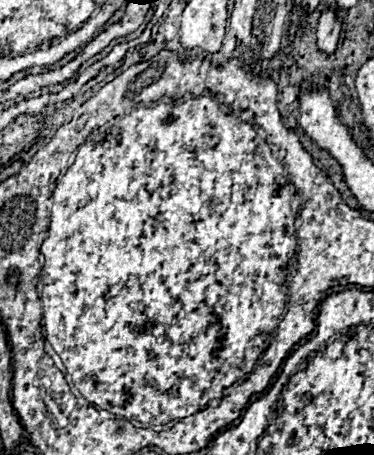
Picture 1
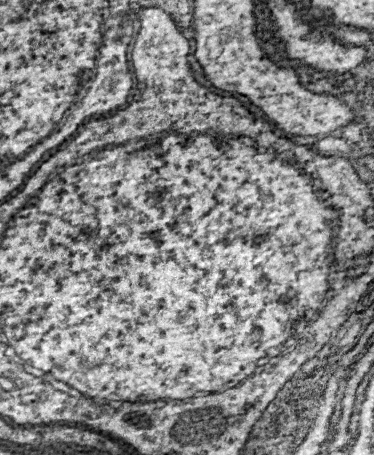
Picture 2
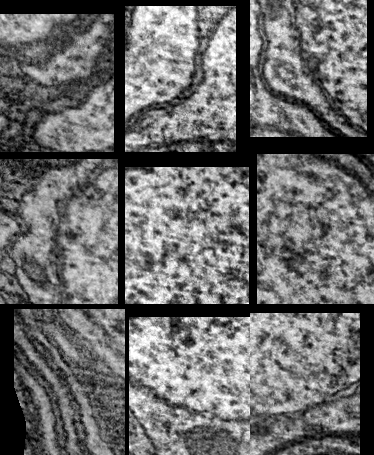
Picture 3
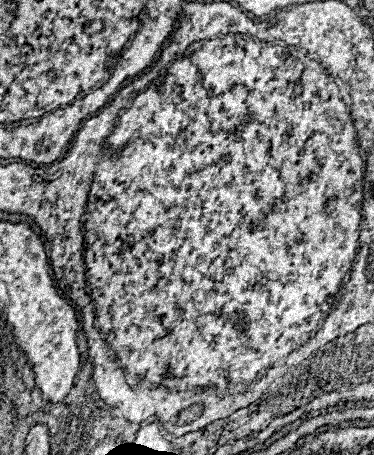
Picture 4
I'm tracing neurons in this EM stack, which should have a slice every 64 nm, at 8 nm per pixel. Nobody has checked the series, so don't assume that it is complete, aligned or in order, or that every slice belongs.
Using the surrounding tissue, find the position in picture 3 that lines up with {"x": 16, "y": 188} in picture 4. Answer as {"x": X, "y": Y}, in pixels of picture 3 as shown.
{"x": 229, "y": 66}

